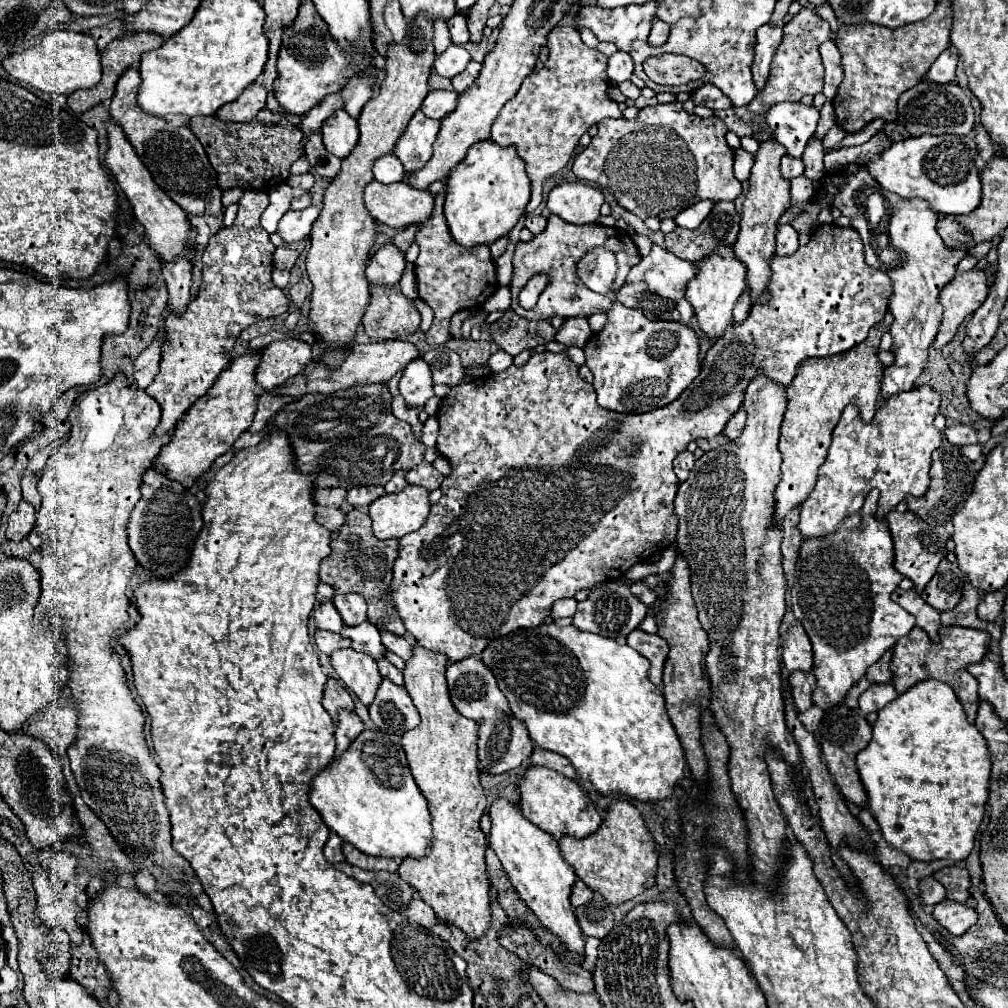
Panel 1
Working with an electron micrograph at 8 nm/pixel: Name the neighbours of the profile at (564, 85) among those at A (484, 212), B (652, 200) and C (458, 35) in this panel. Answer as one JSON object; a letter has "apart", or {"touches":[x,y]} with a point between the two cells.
{"A":{"touches":[525,167]},"B":{"touches":[607,118]},"C":"apart"}

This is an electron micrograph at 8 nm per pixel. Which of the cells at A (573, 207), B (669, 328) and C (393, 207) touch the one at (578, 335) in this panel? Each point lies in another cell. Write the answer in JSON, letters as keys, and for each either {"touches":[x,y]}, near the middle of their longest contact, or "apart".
{"A":"apart","B":{"touches":[588,340]},"C":"apart"}

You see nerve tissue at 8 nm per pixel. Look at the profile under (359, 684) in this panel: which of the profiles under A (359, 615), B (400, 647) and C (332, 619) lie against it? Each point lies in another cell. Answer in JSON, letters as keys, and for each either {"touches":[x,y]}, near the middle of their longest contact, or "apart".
{"A":"apart","B":"apart","C":"apart"}

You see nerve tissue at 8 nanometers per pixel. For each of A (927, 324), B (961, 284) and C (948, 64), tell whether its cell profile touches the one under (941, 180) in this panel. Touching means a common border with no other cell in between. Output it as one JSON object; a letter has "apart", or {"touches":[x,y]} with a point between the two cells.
{"A":{"touches":[898,195]},"B":"apart","C":"apart"}

